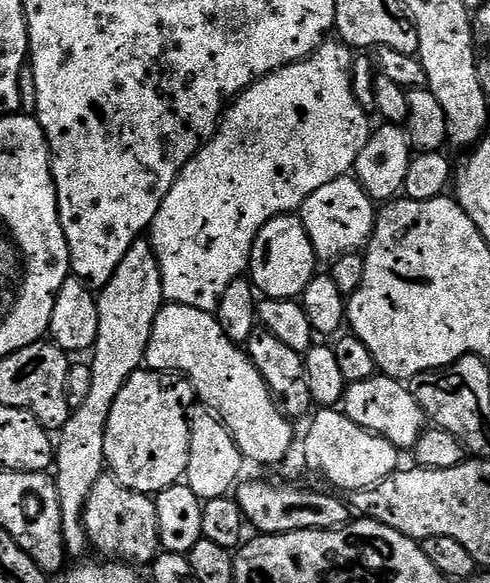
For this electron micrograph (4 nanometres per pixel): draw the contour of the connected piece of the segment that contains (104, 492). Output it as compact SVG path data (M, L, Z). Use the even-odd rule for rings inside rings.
M105 474L98 478L94 490L90 492L90 498L86 500L84 507L84 529L88 535L89 545L93 549L97 548L100 552L105 552L105 557L115 558L129 566L151 566L155 564L157 556L162 549L160 546L160 531L158 530L158 510L156 501L147 492L135 492L122 482L118 482L116 477L111 474Z

